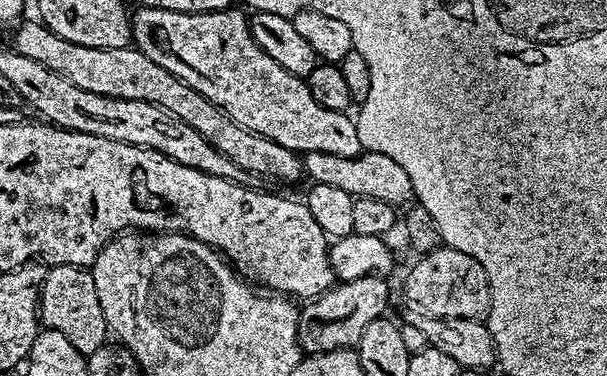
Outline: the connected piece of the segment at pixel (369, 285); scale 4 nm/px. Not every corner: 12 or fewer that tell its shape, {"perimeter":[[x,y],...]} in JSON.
{"perimeter":[[382,275],[340,281],[300,309],[306,355],[352,347],[382,317]]}

